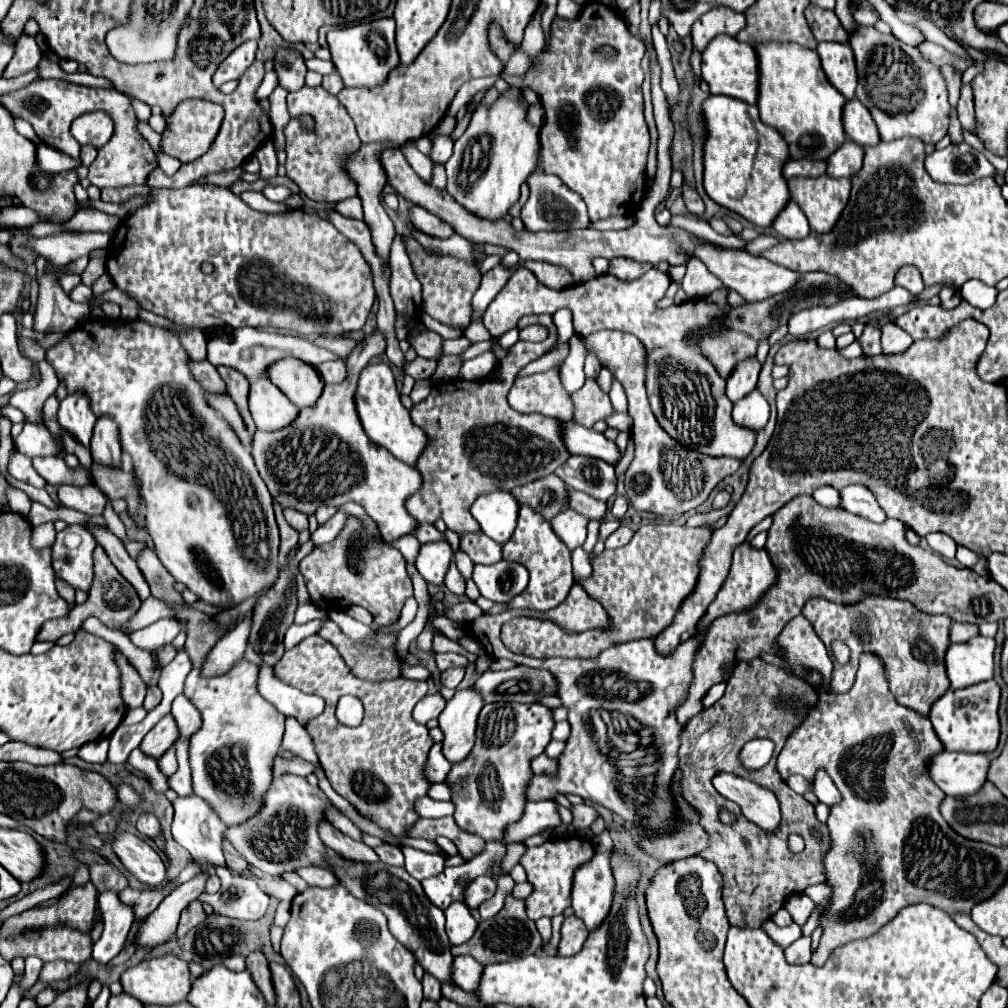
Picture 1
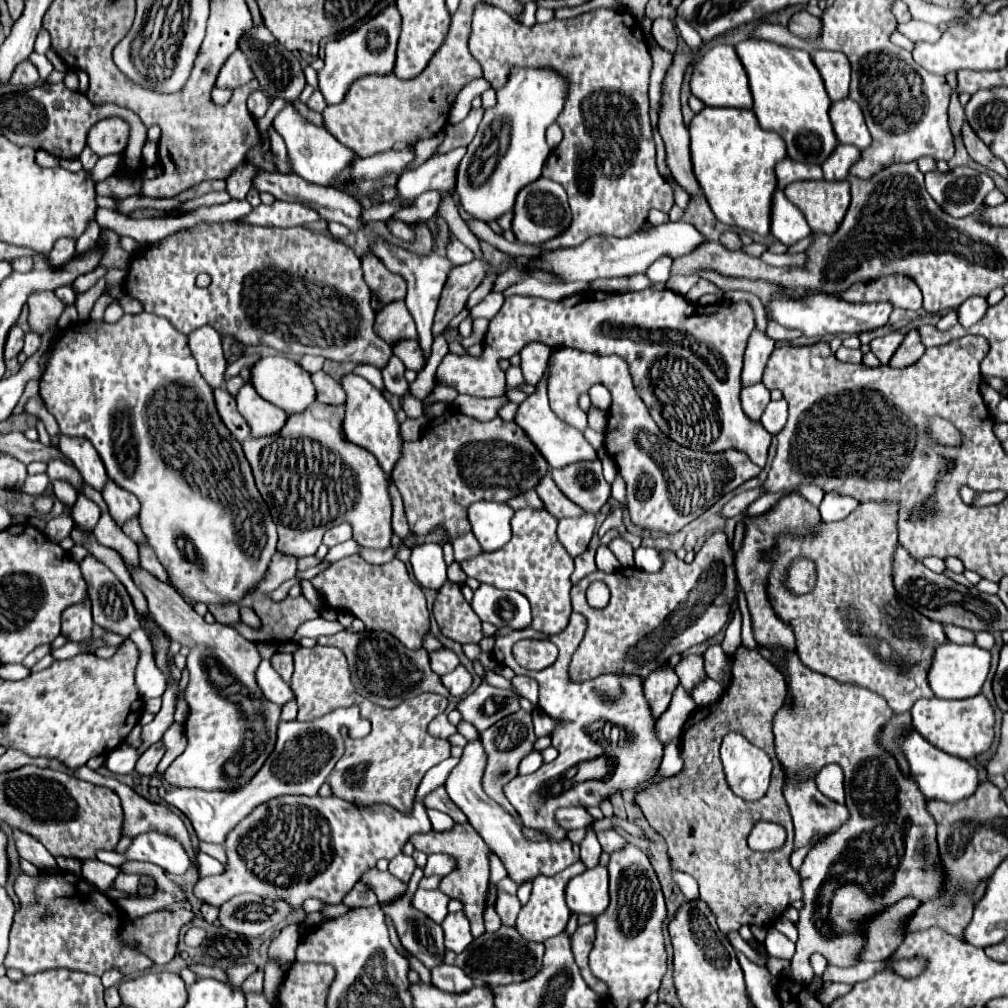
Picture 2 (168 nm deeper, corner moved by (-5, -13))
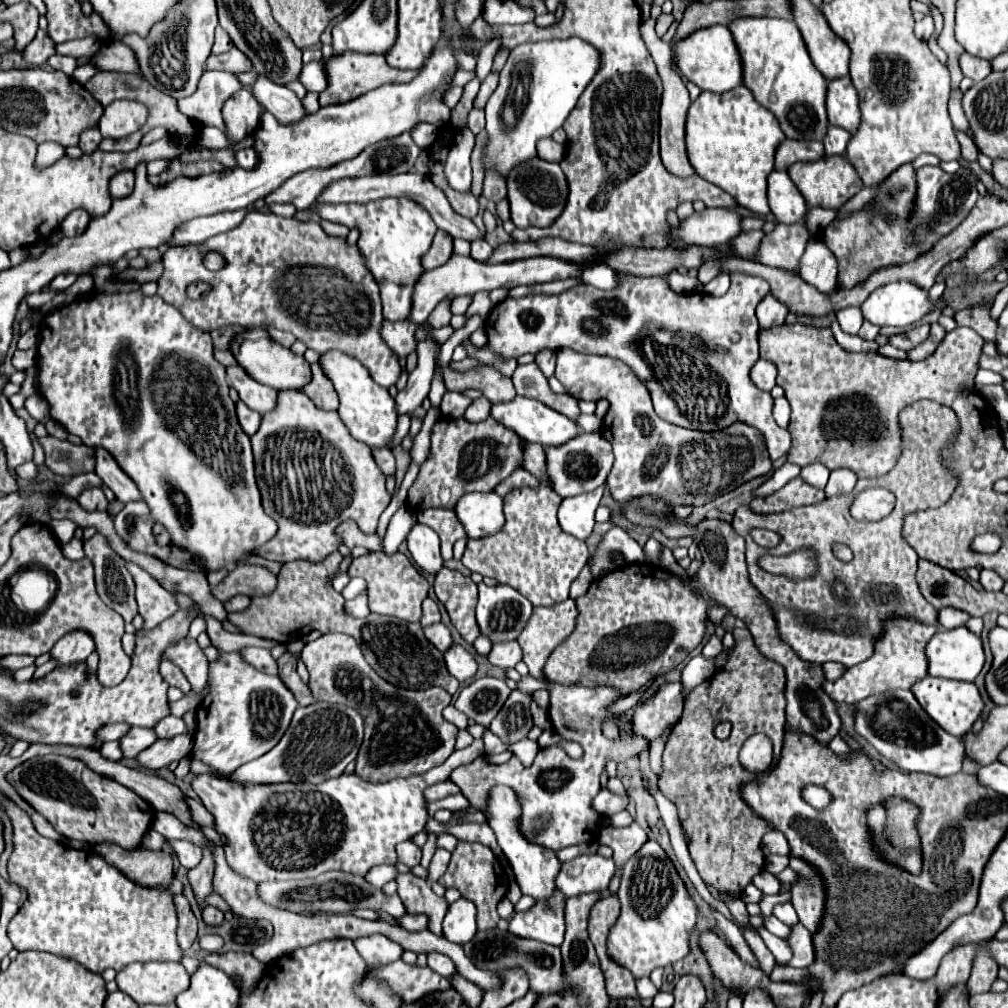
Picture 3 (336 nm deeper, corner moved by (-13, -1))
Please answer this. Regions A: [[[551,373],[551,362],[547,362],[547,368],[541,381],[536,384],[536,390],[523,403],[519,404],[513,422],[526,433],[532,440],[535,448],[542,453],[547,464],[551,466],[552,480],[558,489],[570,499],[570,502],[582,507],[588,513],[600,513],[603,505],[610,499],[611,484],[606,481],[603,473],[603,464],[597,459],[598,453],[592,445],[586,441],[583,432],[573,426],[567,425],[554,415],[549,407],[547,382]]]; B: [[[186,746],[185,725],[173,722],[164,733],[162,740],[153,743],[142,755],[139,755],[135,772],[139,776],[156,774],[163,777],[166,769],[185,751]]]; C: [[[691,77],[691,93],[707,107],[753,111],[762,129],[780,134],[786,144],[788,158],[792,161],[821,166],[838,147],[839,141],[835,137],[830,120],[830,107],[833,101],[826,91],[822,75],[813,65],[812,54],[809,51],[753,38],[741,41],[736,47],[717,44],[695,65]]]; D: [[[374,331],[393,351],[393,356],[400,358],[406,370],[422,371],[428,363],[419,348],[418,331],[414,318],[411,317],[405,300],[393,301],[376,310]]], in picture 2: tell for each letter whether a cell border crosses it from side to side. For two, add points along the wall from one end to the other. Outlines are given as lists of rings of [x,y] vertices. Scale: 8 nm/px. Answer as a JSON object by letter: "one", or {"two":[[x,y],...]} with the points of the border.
{"A":{"two":[[596,459],[580,460],[566,466],[551,468]]},"B":{"two":[[162,740],[165,752],[155,768],[156,773]]},"C":{"two":[[735,47],[735,52],[747,75],[748,87],[752,98],[751,110]]},"D":{"two":[[416,340],[406,338],[397,341],[392,348]]}}

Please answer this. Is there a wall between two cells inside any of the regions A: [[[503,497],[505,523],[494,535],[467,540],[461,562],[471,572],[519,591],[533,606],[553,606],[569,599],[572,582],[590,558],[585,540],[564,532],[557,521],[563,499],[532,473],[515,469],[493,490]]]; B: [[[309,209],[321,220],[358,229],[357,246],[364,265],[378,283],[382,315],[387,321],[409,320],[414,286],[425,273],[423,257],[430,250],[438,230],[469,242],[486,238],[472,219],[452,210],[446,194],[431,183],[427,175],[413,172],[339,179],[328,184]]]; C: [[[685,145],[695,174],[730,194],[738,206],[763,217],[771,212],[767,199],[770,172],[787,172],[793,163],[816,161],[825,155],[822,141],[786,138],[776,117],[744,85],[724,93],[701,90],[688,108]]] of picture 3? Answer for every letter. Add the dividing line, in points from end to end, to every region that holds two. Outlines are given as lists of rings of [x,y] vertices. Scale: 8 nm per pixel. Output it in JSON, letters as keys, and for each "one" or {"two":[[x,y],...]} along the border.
{"A":{"two":[[543,484],[534,487],[519,486],[512,488],[503,497]]},"B":{"two":[[314,206],[317,203],[365,202],[381,196],[407,196],[427,211],[439,229]]},"C":{"two":[[787,138],[775,149],[773,161],[775,169]]}}

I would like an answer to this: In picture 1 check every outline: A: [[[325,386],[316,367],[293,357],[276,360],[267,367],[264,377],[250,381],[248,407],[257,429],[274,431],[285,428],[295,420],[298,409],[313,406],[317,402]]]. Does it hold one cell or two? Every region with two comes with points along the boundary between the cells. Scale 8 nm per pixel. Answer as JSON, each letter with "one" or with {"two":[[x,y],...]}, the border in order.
{"A":{"two":[[265,376],[282,392],[298,408]]}}

